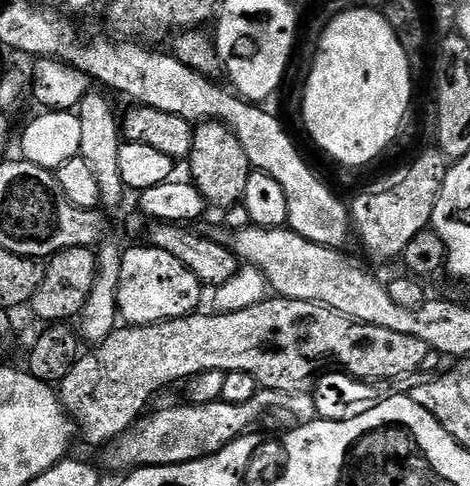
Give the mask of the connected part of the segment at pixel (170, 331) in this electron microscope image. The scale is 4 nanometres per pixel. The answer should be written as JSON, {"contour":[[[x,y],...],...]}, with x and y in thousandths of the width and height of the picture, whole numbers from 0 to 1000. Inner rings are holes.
{"contour":[[[583,607],[511,640],[430,642],[415,640],[400,652],[334,660],[321,669],[245,675],[230,698],[177,724],[162,755],[153,755],[153,763],[145,763],[145,772],[128,786],[132,831],[140,835],[143,850],[155,856],[172,905],[177,899],[187,914],[211,920],[232,916],[313,848],[311,831],[351,792],[394,786],[434,763],[470,759],[479,770],[519,763],[543,776],[555,798],[638,809],[657,802],[664,780],[700,759],[726,763],[753,780],[864,776],[881,765],[887,770],[902,747],[902,730],[911,730],[915,720],[911,706],[902,706],[902,698],[885,698],[885,689],[851,689],[851,681],[826,681],[826,673],[777,669],[774,663],[753,660],[674,619],[623,619]]]}

